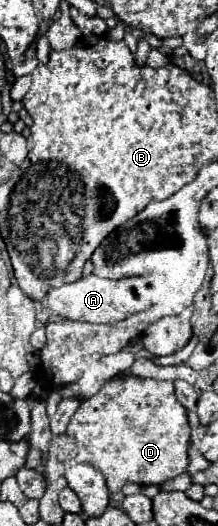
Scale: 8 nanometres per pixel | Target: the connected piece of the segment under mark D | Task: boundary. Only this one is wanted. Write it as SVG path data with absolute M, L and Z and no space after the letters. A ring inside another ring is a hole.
M117 376L109 380L95 396L83 400L65 434L77 444L77 462L87 462L103 472L111 492L121 490L125 482L163 484L187 470L187 444L191 426L185 418L185 408L175 398L173 382L143 380L135 376Z

